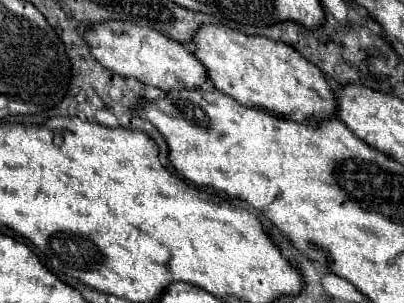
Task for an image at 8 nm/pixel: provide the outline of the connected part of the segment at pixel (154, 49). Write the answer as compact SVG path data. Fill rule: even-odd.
M101 22L99 26L87 28L87 42L91 46L91 54L105 68L119 76L135 78L147 86L157 86L161 90L195 90L207 82L207 70L195 54L153 28L129 22Z

